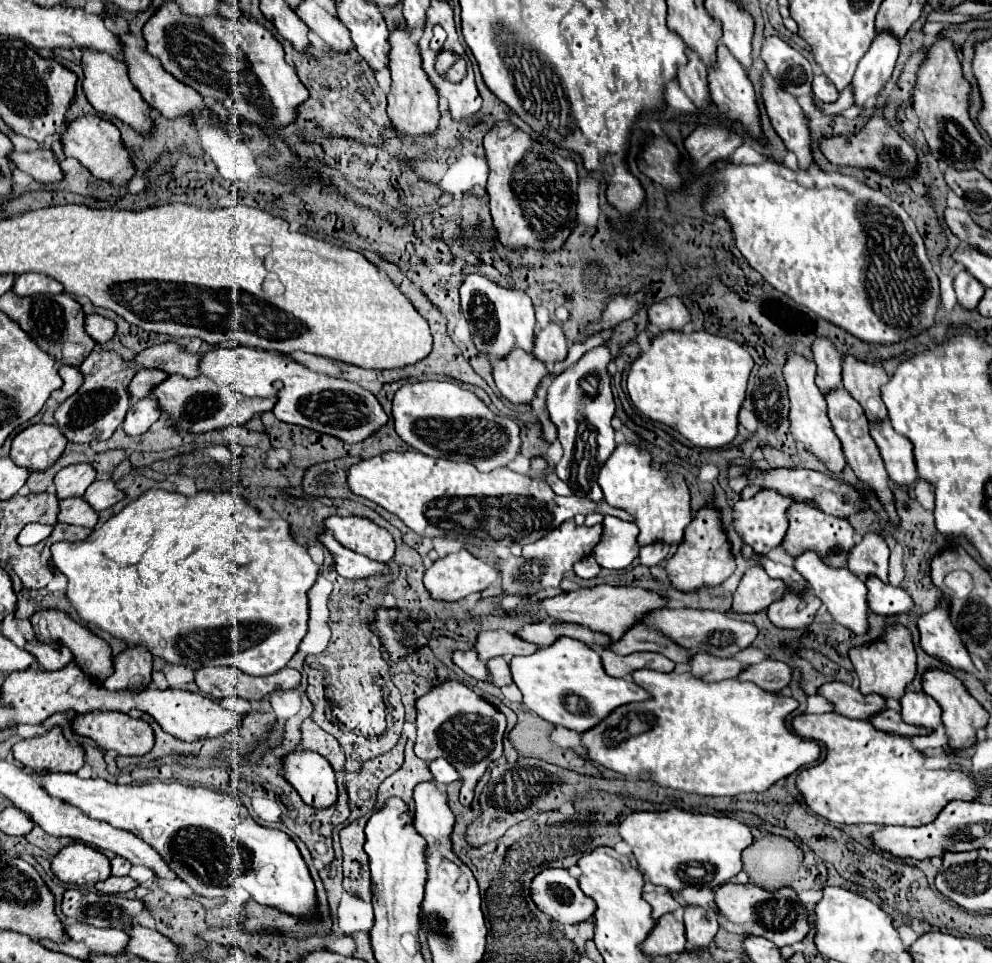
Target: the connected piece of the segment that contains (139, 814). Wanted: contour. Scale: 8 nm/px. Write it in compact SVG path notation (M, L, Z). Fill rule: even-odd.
M40 773L36 777L44 789L48 789L48 793L76 805L80 811L88 813L88 817L106 821L152 845L160 857L164 857L176 877L188 883L196 895L214 897L214 883L220 887L230 887L230 883L236 883L250 893L256 903L276 907L300 919L312 917L312 909L316 907L314 883L296 843L280 829L268 829L254 823L240 799L206 787L190 787L182 783L154 781L144 785L118 785L108 783L106 779L80 779L72 773Z

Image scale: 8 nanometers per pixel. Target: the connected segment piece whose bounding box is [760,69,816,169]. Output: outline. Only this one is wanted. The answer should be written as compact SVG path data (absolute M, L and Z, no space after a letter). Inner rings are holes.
M764 69L762 73L762 99L766 113L770 117L772 127L782 137L788 151L796 153L800 167L812 169L816 167L810 153L810 133L808 133L808 121L804 111L800 109L796 97L786 93L774 77Z

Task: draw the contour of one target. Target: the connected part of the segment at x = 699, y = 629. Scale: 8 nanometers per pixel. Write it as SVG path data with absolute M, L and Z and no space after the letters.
M658 609L656 613L650 613L644 621L646 625L658 627L664 635L672 637L680 647L686 647L694 653L710 653L716 657L732 657L738 651L752 645L752 641L758 635L758 629L752 623L736 621L720 611L704 611L704 609Z

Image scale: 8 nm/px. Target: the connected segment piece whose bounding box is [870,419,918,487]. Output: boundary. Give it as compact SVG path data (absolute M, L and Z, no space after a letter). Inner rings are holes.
M888 419L870 423L870 435L874 437L882 453L890 479L894 479L898 485L904 485L904 487L914 485L918 479L918 473L914 465L912 443L908 441L908 437L896 433Z

